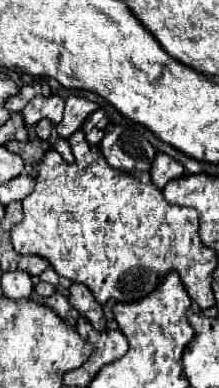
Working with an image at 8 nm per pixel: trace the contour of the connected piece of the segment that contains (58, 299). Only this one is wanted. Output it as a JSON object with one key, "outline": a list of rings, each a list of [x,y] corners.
{"outline":[[[55,292],[53,296],[49,296],[49,298],[43,298],[43,304],[47,304],[49,308],[53,308],[67,324],[71,324],[71,326],[75,326],[77,324],[77,320],[73,320],[73,308],[71,308],[71,304],[69,304],[69,298],[67,296],[63,296],[63,294],[59,294],[59,292]]]}

